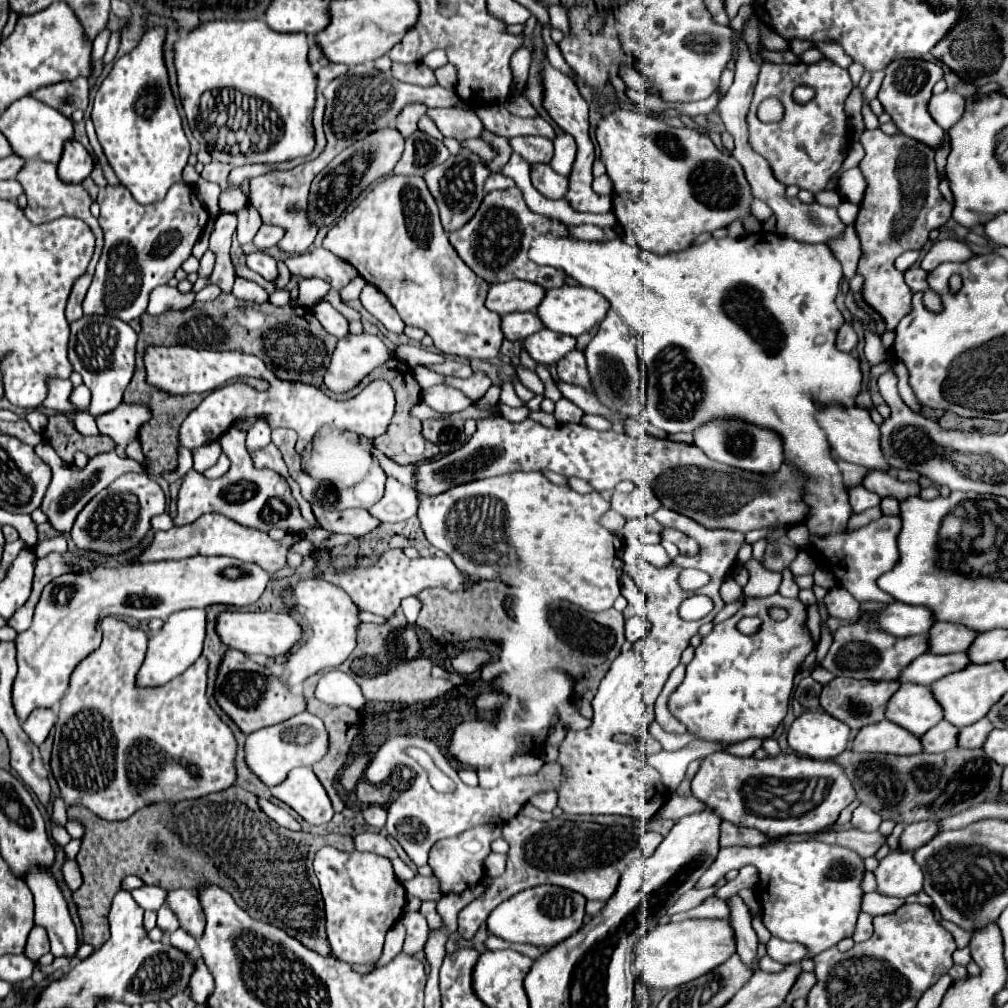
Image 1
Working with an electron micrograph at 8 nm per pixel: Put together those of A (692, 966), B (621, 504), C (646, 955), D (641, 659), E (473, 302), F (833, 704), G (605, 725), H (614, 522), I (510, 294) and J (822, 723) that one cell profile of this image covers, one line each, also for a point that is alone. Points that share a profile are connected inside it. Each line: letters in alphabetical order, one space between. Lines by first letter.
A C
B
D G
E
F
H
I
J

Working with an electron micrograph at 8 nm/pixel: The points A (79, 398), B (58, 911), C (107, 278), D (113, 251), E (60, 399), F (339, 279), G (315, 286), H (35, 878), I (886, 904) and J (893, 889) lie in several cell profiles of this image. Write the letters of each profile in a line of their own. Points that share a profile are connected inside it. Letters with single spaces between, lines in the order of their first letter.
A
B H
C D
E
F
G
I
J

